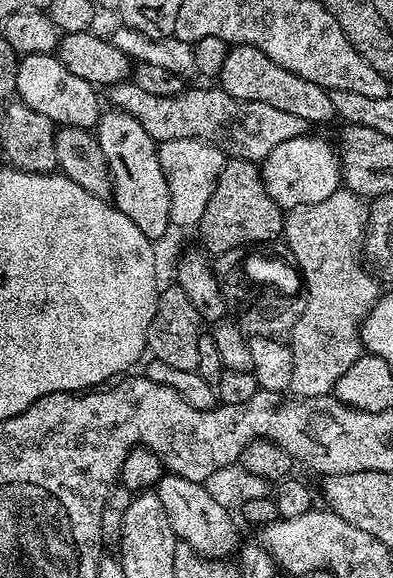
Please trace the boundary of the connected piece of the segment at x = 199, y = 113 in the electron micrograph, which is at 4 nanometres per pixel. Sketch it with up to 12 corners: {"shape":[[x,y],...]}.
{"shape":[[218,86],[107,94],[158,144],[262,162],[311,123]]}

